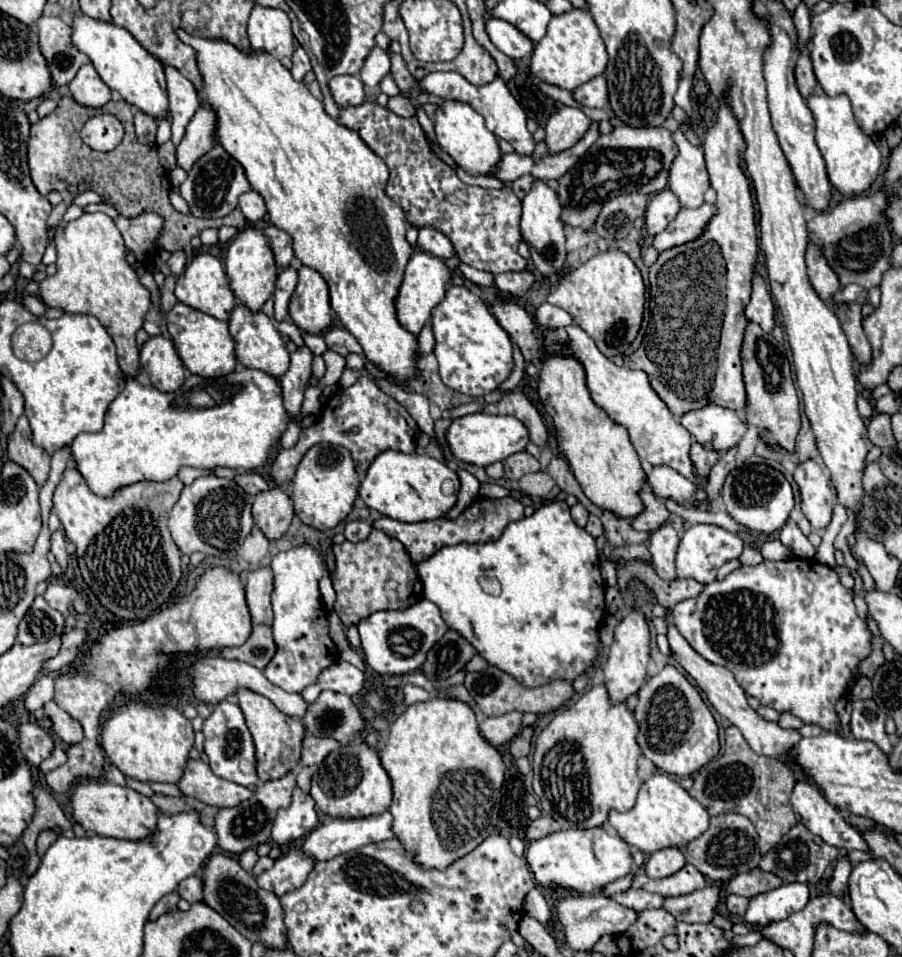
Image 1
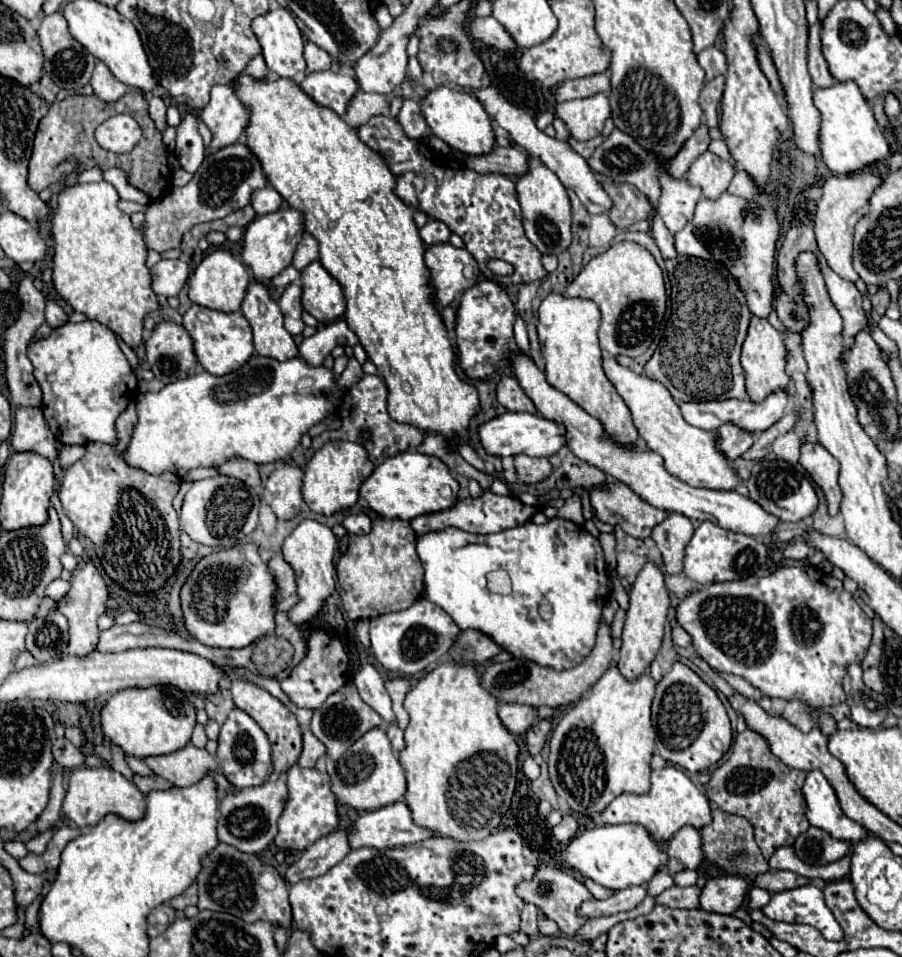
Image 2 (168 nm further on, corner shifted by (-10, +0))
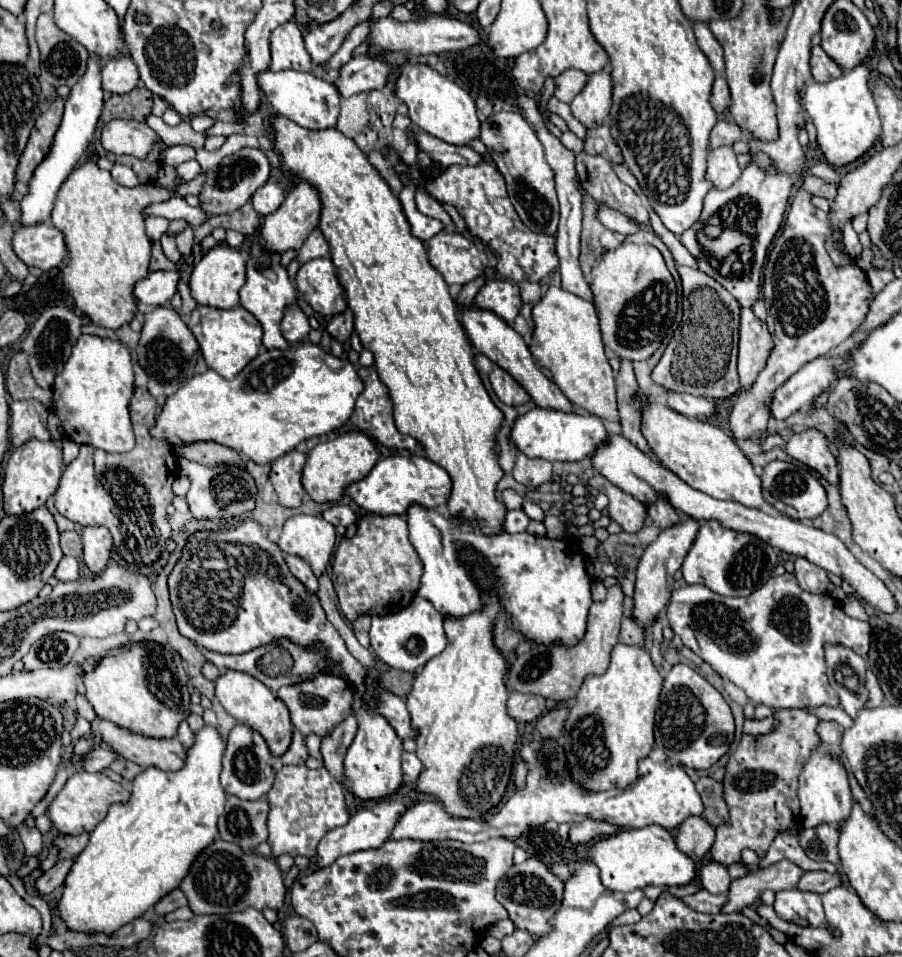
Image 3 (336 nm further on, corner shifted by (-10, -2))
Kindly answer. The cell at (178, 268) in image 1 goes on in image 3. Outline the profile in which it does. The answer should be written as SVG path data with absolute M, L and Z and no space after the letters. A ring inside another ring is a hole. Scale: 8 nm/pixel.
M157 270L149 272L147 278L135 284L135 298L139 304L149 306L165 306L177 292L179 270Z

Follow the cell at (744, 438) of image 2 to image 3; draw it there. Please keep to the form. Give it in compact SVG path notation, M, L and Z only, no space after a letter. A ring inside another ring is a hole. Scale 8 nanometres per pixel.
M799 190L789 206L787 218L783 232L777 236L777 240L771 246L765 272L763 272L763 300L767 306L767 326L769 332L773 334L775 348L767 360L767 366L759 372L755 384L751 390L743 390L739 394L737 404L731 410L729 416L729 428L733 432L735 440L747 440L753 436L763 436L767 432L767 420L769 420L769 402L779 388L791 374L795 374L803 364L827 354L831 348L839 346L845 342L851 332L863 322L867 310L869 310L869 300L871 300L871 286L865 274L861 272L859 266L851 264L847 268L835 268L831 262L827 250L825 250L825 238L831 234L831 228L827 224L827 214L811 204L811 194L805 190Z

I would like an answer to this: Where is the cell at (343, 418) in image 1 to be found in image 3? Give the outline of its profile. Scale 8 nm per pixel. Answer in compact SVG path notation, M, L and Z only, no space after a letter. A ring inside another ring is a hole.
M375 366L357 368L359 378L363 380L365 388L357 398L355 410L349 418L349 422L363 432L375 436L383 446L389 450L417 450L417 440L401 434L395 428L393 412L391 412L391 398L387 394L387 388L381 384Z

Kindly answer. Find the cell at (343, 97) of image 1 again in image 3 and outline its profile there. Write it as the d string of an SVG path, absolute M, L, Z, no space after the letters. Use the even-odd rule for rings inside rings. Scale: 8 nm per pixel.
M283 70L283 72L263 72L257 76L259 86L267 100L271 102L273 110L287 116L295 124L309 128L309 130L321 130L321 128L333 128L339 118L339 102L341 94L335 88L333 82L327 82L323 78L317 78L311 72L295 72L295 70Z

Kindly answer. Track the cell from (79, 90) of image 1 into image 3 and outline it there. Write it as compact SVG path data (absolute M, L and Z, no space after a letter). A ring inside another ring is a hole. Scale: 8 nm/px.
M127 56L109 60L101 68L101 84L105 92L127 94L137 86L137 82L139 82L137 66Z

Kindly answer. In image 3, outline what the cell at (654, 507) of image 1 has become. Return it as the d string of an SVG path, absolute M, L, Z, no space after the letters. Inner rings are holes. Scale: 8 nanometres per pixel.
M595 474L589 482L589 486L597 488L609 498L609 518L615 520L625 532L639 532L645 526L647 508L633 496L625 494L617 486L613 486L605 476Z

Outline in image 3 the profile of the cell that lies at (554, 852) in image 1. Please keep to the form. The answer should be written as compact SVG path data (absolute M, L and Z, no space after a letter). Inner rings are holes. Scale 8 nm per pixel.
M645 826L645 828L637 828L637 830L619 830L617 834L605 836L589 846L587 860L601 870L603 886L609 890L619 890L619 892L633 892L633 890L639 890L645 886L659 886L659 888L683 886L695 878L695 862L675 846L671 832L661 828L661 826Z

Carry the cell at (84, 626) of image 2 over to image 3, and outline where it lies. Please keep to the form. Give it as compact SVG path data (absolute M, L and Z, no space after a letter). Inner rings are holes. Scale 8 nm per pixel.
M83 528L81 532L83 540L83 562L89 568L91 574L99 574L107 568L107 562L111 558L111 534L107 528Z

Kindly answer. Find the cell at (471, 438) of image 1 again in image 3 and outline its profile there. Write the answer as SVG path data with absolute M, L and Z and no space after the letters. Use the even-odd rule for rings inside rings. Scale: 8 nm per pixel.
M533 406L529 412L519 416L511 428L509 440L515 448L529 458L543 458L549 462L555 460L583 460L595 452L595 448L605 440L607 430L597 416L583 416L583 414L565 414L557 410L543 410Z

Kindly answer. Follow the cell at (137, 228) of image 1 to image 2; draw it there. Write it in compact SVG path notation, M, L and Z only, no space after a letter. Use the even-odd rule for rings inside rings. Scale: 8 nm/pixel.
M247 144L225 146L211 156L195 172L195 178L183 188L171 188L163 198L147 206L145 212L145 244L157 252L165 252L171 248L179 248L183 234L201 222L211 222L217 218L225 218L227 214L249 204L251 192L263 188L267 178L263 174L259 158L249 150Z

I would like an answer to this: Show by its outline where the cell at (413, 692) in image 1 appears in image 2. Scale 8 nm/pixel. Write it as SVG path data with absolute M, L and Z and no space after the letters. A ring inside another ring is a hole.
M391 724L391 726L387 728L387 736L389 736L391 744L393 744L393 752L395 752L395 754L399 754L399 752L403 750L403 746L405 746L405 742L403 742L403 732L401 732L401 728L399 728L397 724Z

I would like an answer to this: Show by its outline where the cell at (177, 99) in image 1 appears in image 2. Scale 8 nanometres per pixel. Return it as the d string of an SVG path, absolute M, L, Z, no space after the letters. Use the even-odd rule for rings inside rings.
M187 110L183 122L179 124L179 132L177 132L177 148L175 154L181 162L181 168L187 172L195 172L203 158L205 158L205 148L203 148L203 140L199 136L197 130L197 118L193 110Z

